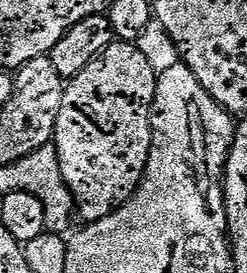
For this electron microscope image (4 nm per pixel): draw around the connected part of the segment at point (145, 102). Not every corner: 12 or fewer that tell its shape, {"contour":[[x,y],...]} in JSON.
{"contour":[[116,39],[64,88],[53,142],[78,216],[143,182],[157,74]]}

